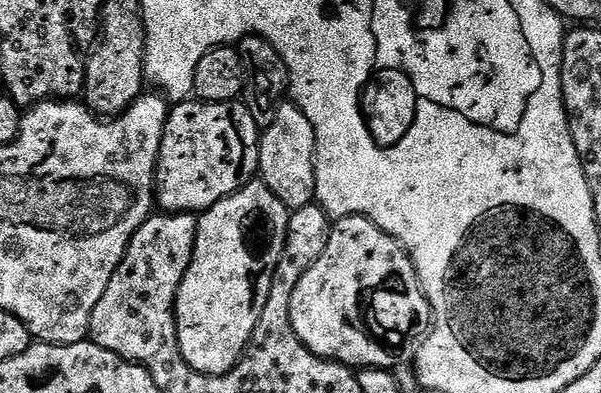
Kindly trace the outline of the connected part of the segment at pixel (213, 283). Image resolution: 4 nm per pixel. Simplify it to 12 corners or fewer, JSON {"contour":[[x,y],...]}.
{"contour":[[253,181],[199,216],[178,349],[238,365],[266,309],[288,207]]}

